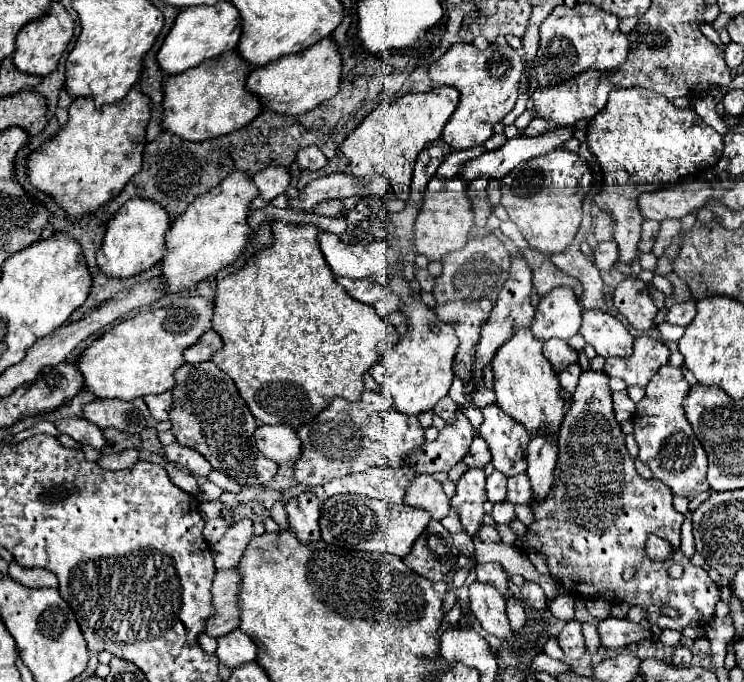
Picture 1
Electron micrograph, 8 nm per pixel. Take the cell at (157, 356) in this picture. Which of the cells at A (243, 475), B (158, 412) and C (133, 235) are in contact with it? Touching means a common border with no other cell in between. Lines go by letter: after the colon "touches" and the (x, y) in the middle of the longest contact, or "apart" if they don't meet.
A: touches (174, 376)
B: touches (156, 393)
C: apart

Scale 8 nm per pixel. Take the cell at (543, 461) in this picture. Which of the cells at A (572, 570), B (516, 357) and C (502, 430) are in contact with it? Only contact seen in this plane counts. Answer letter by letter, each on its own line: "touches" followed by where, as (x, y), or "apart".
A: touches (553, 473)
B: touches (545, 434)
C: touches (526, 454)

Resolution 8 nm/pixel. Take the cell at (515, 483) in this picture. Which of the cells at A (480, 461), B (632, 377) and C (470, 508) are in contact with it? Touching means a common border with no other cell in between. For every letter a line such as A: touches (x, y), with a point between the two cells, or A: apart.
A: apart
B: apart
C: apart

